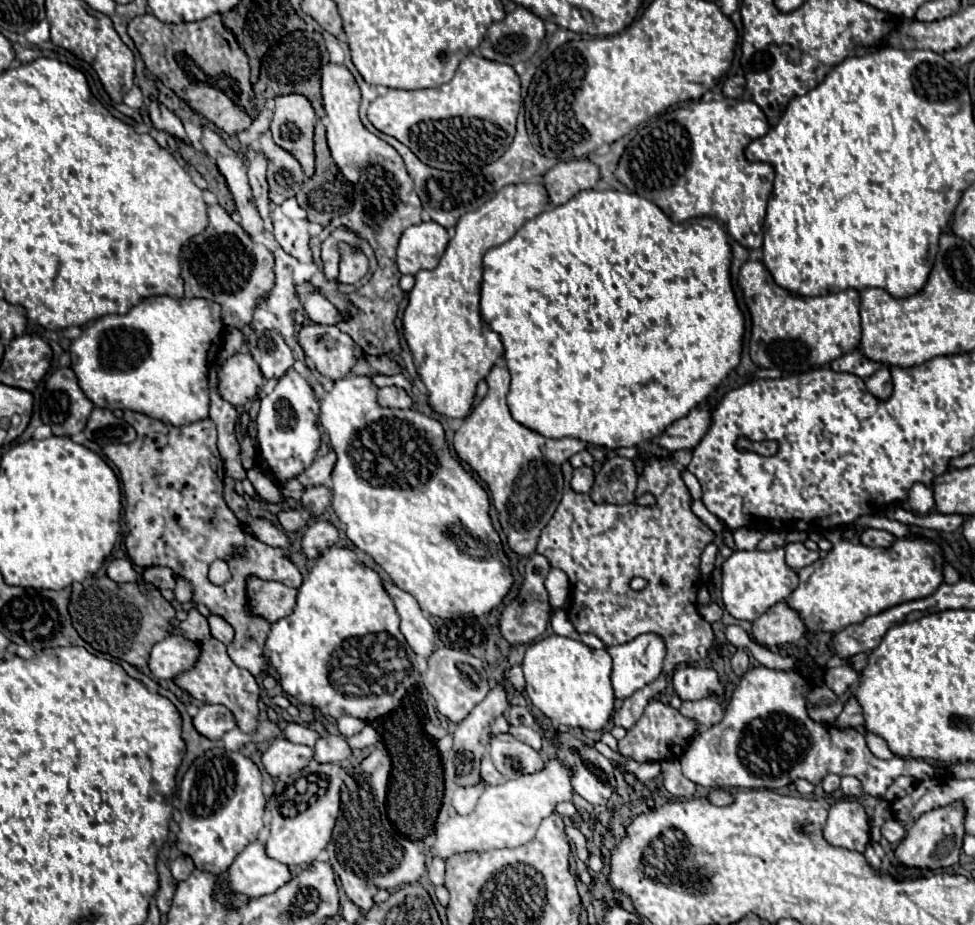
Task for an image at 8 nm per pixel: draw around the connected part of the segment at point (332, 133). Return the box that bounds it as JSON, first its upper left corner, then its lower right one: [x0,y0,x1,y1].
[310,64,422,360]

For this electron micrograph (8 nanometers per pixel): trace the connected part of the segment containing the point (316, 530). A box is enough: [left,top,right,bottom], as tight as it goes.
[300,520,338,560]

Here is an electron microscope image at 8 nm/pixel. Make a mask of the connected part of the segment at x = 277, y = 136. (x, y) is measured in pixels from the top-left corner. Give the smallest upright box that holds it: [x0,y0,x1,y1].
[270,94,314,176]

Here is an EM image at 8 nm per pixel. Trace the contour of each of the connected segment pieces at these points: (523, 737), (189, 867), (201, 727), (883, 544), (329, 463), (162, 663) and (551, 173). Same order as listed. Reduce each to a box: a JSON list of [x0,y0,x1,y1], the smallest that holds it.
[[508,726,542,750],[170,856,194,882],[192,704,236,740],[860,528,894,548],[296,452,334,488],[150,636,198,680],[542,160,600,206]]

